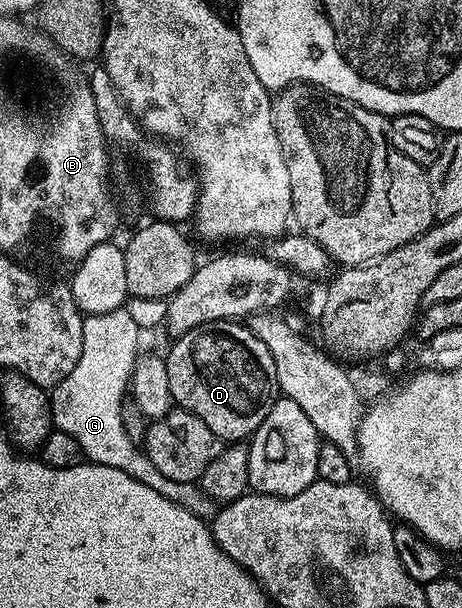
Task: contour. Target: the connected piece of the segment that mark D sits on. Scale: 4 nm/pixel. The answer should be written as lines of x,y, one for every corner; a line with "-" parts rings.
229,319
202,323
175,338
171,344
172,350
166,353
165,367
173,402
202,419
202,423
206,423
206,427
210,427
221,442
240,443
251,438
262,419
270,415
270,407
278,396
274,359
265,343
251,333
247,324

